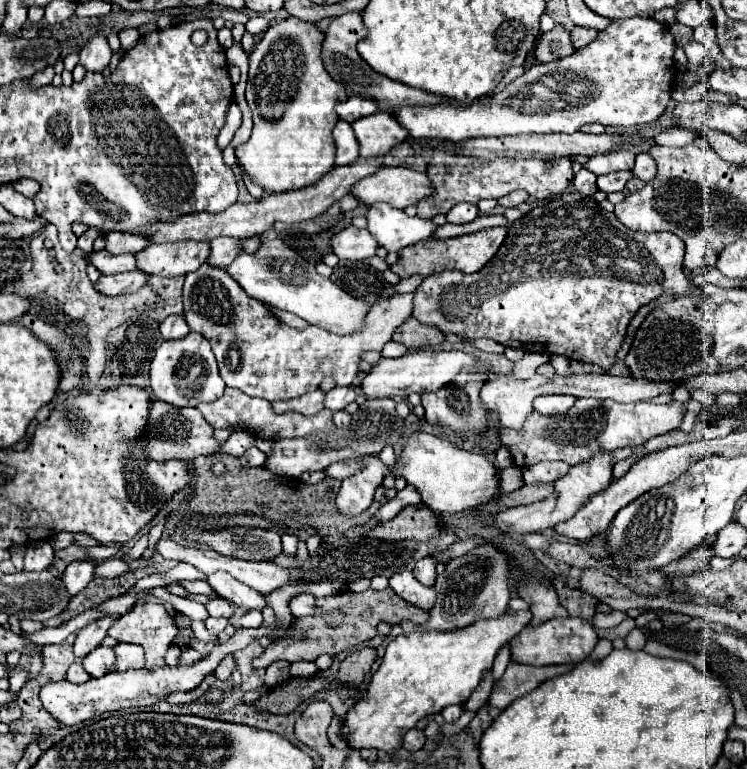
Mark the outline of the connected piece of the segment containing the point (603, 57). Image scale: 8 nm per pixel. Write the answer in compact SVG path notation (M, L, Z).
M634 16L626 20L612 20L610 26L598 32L598 36L588 46L576 50L574 54L562 60L532 66L520 78L508 84L500 94L488 100L488 104L476 100L470 106L450 106L450 104L438 104L434 108L402 106L396 118L400 120L400 124L406 126L412 138L450 138L450 140L466 140L476 136L516 136L534 132L572 134L580 126L592 122L624 128L638 124L652 124L664 114L670 102L672 82L676 74L674 50L676 50L674 36L664 24L656 22L654 18Z

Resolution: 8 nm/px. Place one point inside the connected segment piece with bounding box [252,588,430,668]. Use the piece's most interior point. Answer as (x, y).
(362, 612)

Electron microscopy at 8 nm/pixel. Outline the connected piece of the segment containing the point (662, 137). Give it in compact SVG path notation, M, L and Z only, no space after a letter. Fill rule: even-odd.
M668 128L654 136L654 142L660 146L686 146L690 140L694 140L694 130L684 128Z

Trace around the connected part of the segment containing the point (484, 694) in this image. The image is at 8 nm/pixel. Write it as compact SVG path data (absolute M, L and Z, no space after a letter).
M486 670L484 672L484 676L482 676L482 682L478 684L478 688L472 692L472 696L468 698L468 702L466 702L466 710L476 710L476 708L480 708L482 704L486 704L488 702L488 696L490 696L490 692L492 692L492 686L494 686L494 678L492 678L492 670Z

